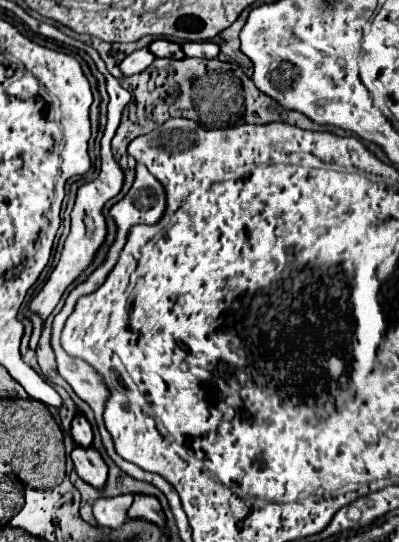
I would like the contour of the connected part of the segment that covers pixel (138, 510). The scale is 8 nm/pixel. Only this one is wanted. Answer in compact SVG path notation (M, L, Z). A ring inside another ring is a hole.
M133 494L133 504L129 506L127 512L131 518L143 518L143 520L151 520L157 526L163 526L165 516L161 510L161 504L155 496L151 494Z

